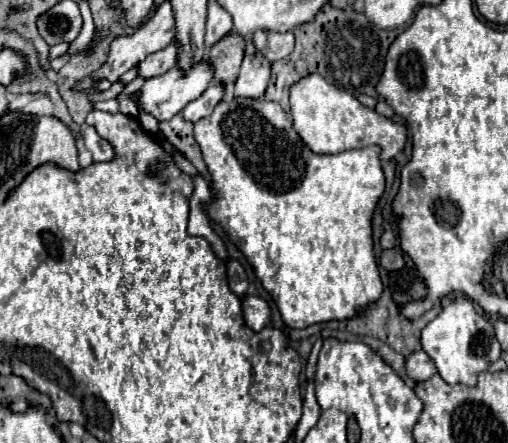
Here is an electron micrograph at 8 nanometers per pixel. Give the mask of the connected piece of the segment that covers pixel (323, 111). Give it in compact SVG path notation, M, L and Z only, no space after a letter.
M306 76L294 84L290 90L290 106L294 128L314 154L340 154L376 144L382 148L382 160L390 160L404 150L406 128L402 124L396 124L380 116L376 110L362 106L350 92L338 90L322 76Z

